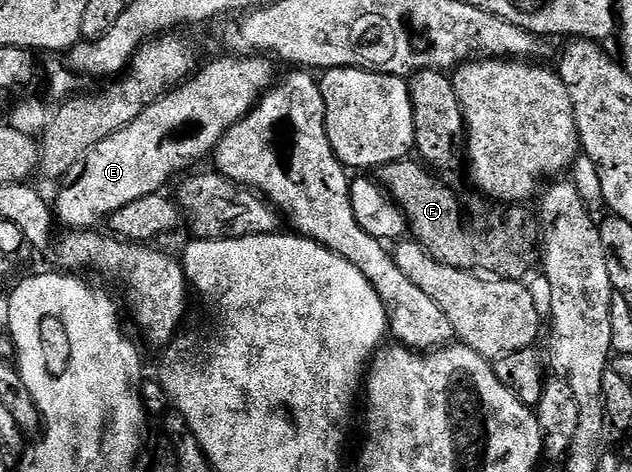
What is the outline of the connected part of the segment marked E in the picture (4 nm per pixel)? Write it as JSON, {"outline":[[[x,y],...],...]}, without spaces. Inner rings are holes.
{"outline":[[[224,54],[221,60],[212,60],[204,69],[201,67],[195,75],[173,88],[167,96],[161,96],[149,108],[142,110],[142,114],[138,114],[134,122],[110,134],[110,138],[102,138],[98,146],[89,150],[64,175],[59,185],[60,193],[56,196],[56,202],[54,200],[55,219],[59,223],[61,220],[68,230],[95,229],[103,225],[108,217],[122,210],[122,206],[130,206],[130,202],[134,202],[137,198],[146,198],[161,191],[165,187],[163,184],[171,176],[179,177],[187,173],[189,171],[187,168],[202,159],[207,152],[209,155],[226,134],[226,130],[238,123],[251,111],[261,95],[273,87],[277,76],[272,64],[271,59],[259,54]]]}

